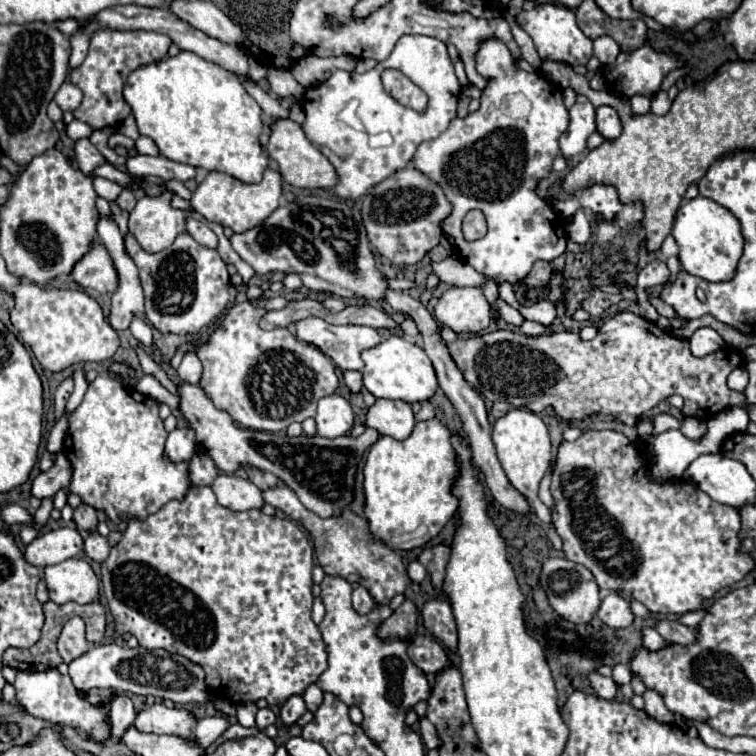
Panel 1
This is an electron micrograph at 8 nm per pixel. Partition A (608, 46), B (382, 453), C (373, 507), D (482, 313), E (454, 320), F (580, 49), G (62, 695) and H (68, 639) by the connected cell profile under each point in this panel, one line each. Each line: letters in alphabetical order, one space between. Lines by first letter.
A
B C
D E
F
G
H

